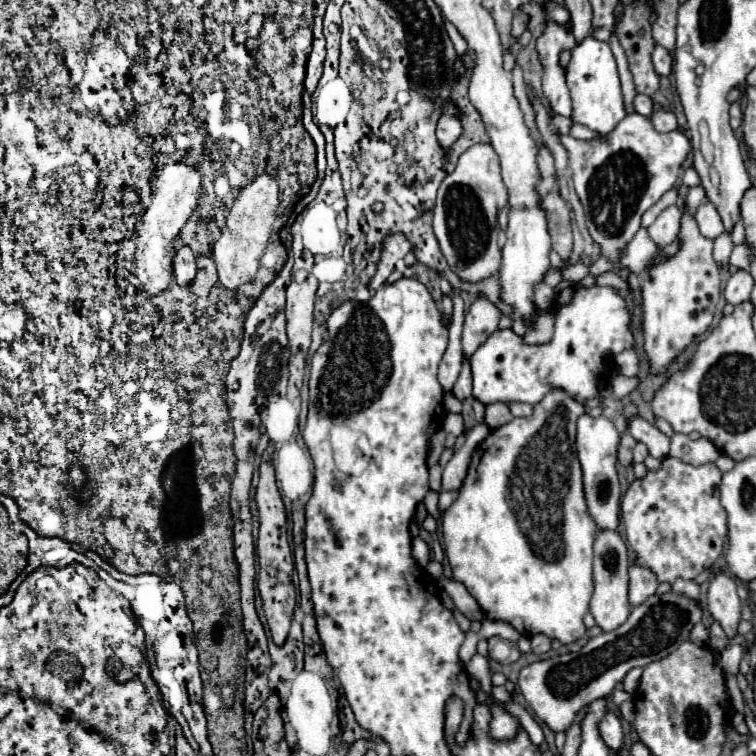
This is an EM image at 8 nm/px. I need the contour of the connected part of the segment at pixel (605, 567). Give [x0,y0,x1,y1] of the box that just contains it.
[590,530,630,632]

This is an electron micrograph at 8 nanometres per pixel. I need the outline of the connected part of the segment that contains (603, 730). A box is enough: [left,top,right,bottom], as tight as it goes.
[600,712,624,752]

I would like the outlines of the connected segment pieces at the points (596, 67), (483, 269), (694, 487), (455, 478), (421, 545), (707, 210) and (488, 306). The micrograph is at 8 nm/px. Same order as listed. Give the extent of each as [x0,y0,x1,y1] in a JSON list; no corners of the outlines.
[[566,36,626,136],[434,144,508,282],[620,456,728,584],[442,440,478,490],[412,538,430,568],[696,198,724,238],[462,296,500,358]]

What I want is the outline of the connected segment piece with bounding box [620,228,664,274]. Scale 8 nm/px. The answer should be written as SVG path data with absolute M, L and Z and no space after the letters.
M640 228L636 232L636 236L628 242L628 248L624 248L624 252L620 252L620 264L630 268L636 274L644 274L646 266L652 258L664 260L660 256L660 248L650 240L650 236L644 228Z

